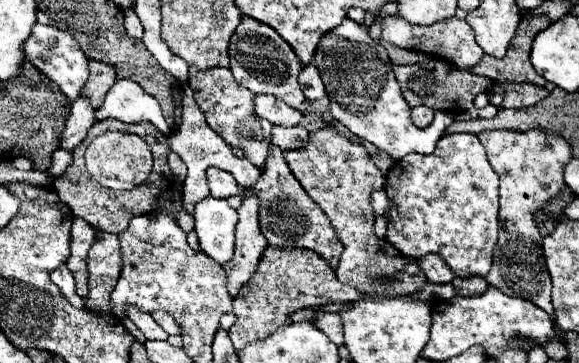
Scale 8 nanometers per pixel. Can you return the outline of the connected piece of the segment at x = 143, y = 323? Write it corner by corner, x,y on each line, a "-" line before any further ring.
127,306
127,316
135,322
135,326
147,336
147,340
165,341
169,337
163,328
159,328
159,324
151,318
149,312
141,312
135,306

